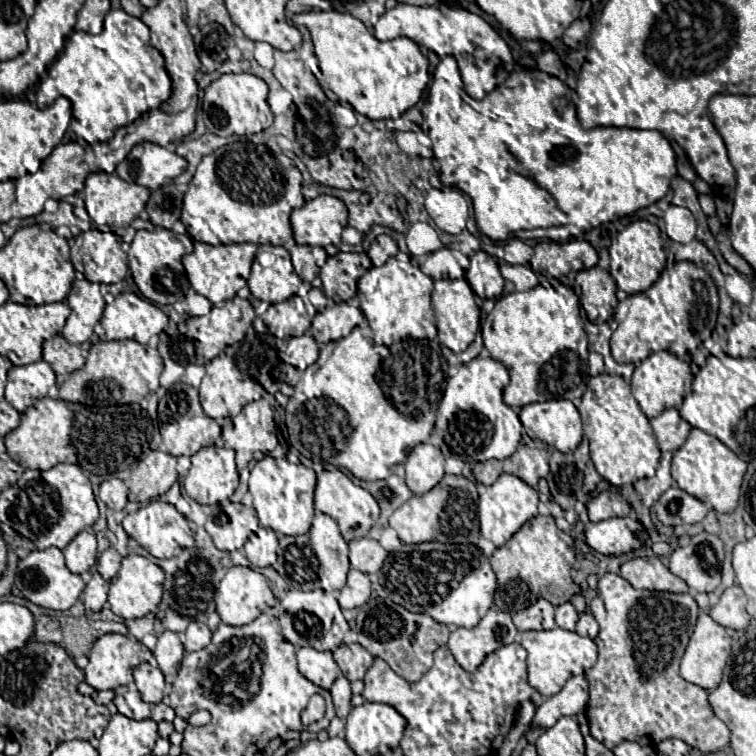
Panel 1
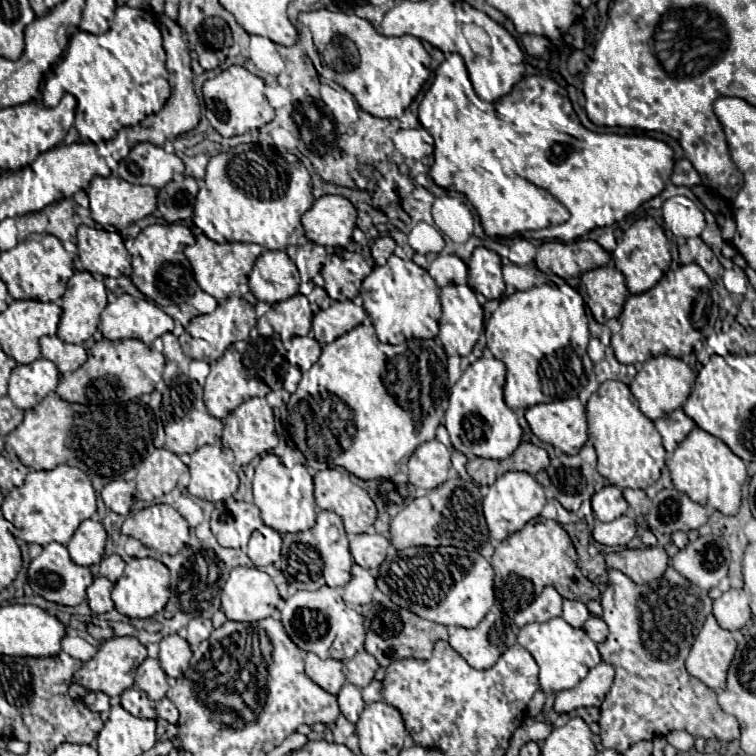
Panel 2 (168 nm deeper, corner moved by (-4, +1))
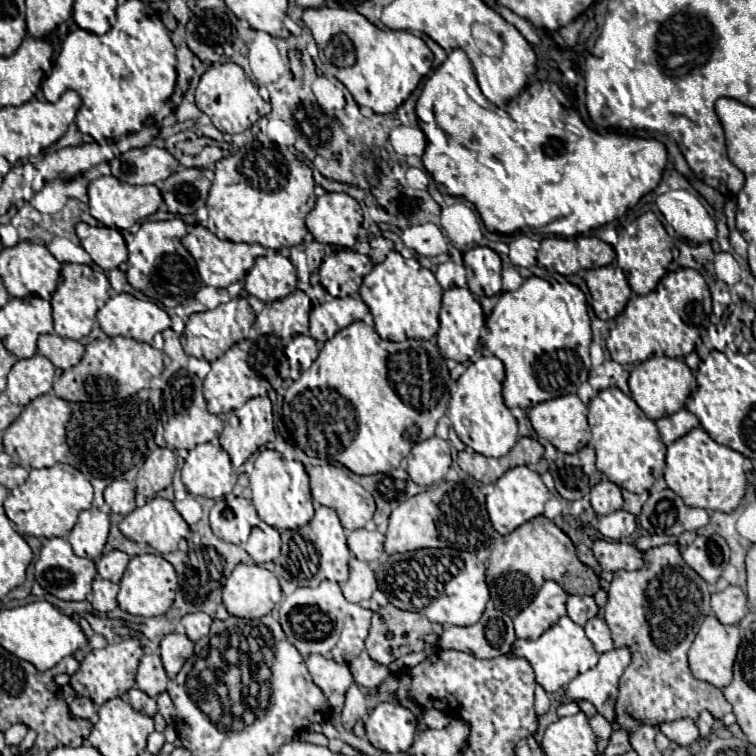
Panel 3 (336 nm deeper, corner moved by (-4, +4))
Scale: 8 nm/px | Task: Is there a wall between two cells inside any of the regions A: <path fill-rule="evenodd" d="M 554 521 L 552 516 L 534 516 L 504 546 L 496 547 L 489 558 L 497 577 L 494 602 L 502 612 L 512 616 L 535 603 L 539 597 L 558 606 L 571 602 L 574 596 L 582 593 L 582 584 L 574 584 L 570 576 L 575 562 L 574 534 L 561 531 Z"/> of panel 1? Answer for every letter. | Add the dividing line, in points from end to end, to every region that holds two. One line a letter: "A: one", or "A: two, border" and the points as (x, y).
A: one

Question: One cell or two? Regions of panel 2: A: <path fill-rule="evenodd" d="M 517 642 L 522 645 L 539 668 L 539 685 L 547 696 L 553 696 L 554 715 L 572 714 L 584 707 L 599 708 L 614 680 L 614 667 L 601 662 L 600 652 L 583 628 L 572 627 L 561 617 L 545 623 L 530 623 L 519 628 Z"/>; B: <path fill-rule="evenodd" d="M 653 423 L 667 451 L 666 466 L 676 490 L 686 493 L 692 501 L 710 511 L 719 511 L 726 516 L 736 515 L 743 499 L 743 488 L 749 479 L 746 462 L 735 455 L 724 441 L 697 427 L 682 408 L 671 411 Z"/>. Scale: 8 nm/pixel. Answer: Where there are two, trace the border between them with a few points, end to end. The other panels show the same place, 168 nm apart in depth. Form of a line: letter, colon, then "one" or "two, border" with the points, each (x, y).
A: two, border (600, 663), (596, 664), (574, 686), (559, 690), (553, 696)
B: two, border (696, 426), (681, 441), (668, 455)

